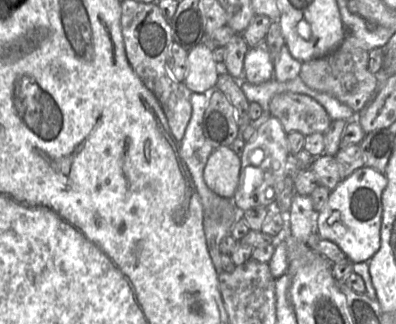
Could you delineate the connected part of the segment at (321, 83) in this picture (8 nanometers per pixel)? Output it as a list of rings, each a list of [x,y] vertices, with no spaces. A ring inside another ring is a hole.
[[[346,36],[335,51],[323,57],[303,62],[299,75],[311,89],[329,94],[349,106],[356,113],[356,120],[373,97],[379,79],[378,74],[373,74],[369,70],[369,52],[362,40]]]

